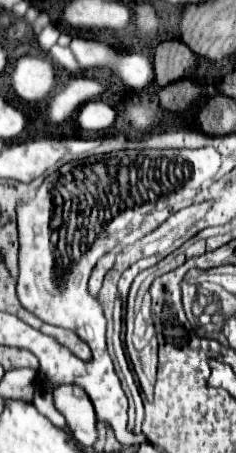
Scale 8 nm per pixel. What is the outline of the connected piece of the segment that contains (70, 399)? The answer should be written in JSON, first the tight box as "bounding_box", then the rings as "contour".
{"bounding_box":[53,385,95,425],"contour":[[[75,385],[55,387],[53,403],[55,403],[55,409],[67,417],[69,425],[77,425],[77,423],[85,421],[81,417],[95,417],[93,405],[81,387],[75,387]]]}

